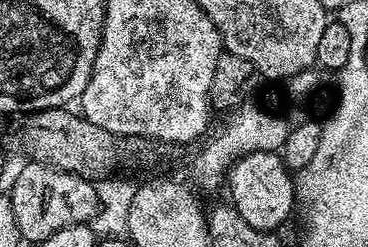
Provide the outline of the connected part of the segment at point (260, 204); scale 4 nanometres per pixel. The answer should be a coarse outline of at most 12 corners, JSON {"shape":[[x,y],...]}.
{"shape":[[279,153],[239,158],[225,174],[241,219],[278,230],[297,209]]}

